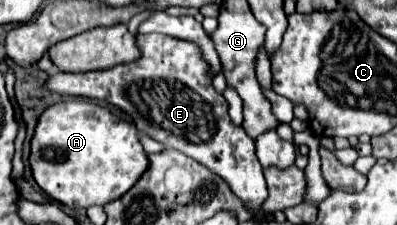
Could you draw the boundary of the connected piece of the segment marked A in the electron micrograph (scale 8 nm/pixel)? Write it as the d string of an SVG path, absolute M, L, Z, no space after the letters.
M66 100L48 106L38 116L28 162L36 184L50 198L70 208L102 206L120 198L148 166L134 124L116 118L108 108L90 100Z

